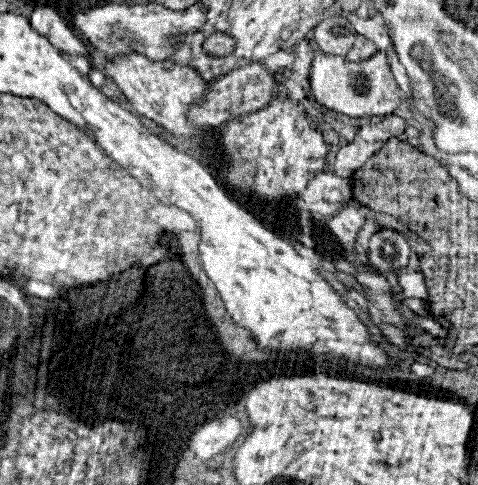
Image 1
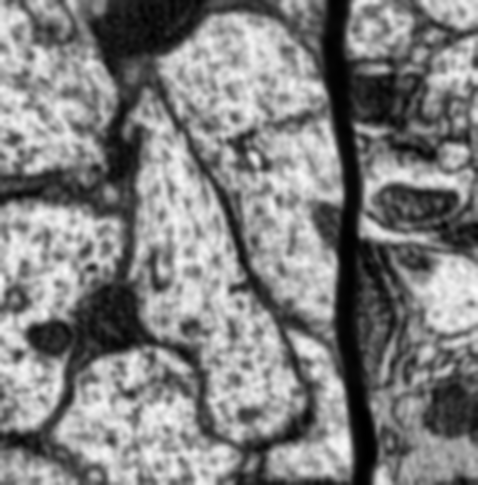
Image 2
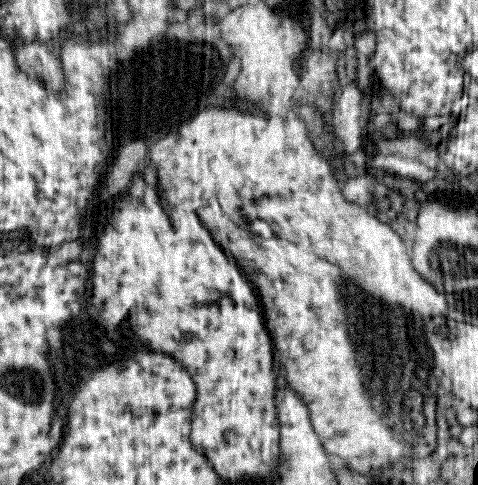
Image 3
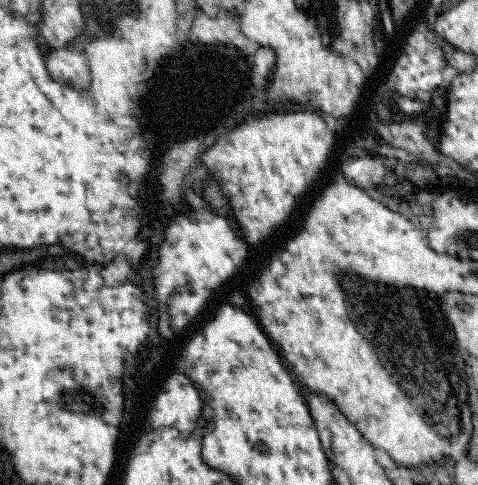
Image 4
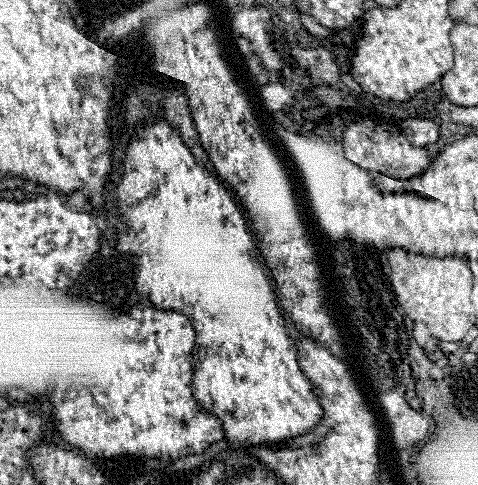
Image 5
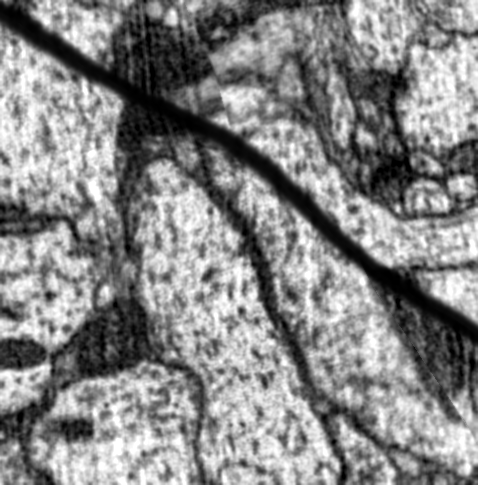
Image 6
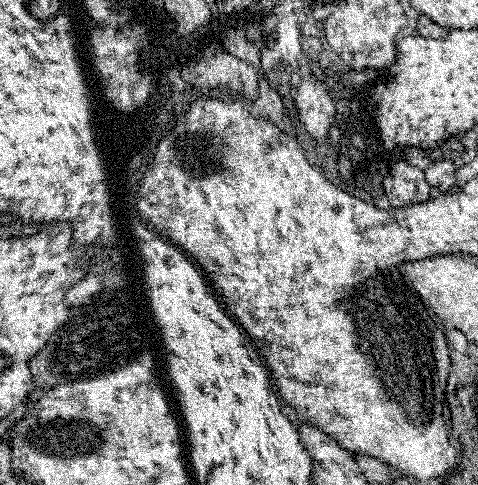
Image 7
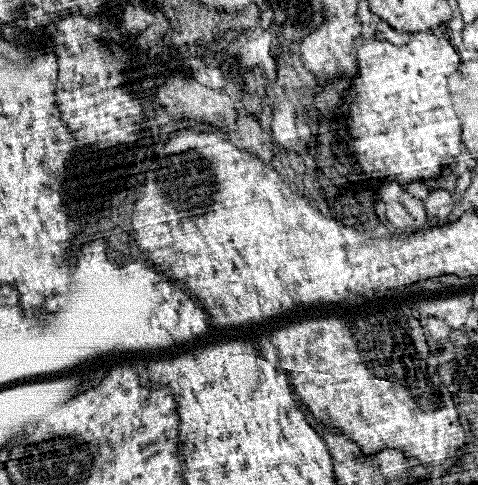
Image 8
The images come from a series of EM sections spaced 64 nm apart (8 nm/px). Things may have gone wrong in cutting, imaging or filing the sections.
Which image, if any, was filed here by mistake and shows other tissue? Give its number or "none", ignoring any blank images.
1

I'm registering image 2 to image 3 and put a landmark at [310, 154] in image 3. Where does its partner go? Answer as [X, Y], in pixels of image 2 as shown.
[315, 80]

